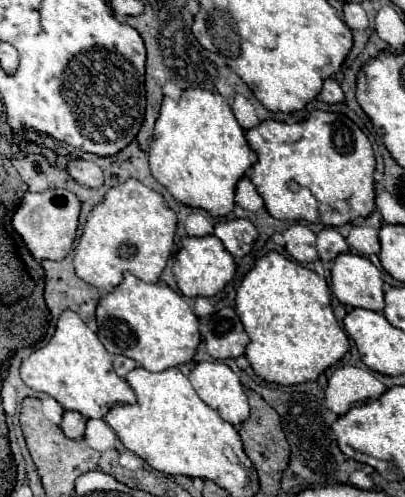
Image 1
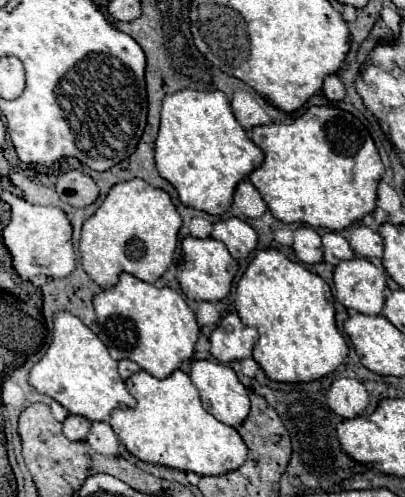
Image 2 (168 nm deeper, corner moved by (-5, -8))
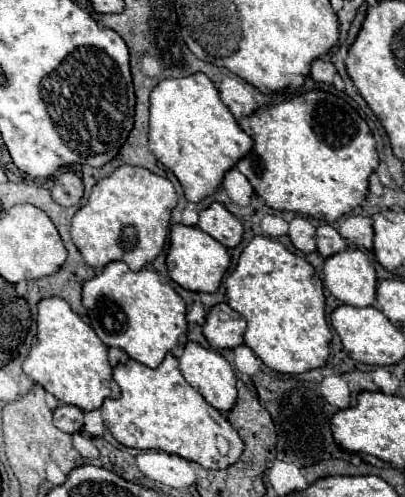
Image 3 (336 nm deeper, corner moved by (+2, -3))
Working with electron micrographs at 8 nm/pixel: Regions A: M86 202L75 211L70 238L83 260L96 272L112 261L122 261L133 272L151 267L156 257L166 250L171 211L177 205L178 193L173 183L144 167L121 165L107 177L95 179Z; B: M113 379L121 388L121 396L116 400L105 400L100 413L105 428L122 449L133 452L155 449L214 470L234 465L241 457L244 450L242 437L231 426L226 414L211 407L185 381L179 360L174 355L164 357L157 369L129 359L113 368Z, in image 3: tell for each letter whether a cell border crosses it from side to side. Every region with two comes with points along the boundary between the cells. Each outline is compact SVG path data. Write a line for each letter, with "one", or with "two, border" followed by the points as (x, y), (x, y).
A: one
B: one

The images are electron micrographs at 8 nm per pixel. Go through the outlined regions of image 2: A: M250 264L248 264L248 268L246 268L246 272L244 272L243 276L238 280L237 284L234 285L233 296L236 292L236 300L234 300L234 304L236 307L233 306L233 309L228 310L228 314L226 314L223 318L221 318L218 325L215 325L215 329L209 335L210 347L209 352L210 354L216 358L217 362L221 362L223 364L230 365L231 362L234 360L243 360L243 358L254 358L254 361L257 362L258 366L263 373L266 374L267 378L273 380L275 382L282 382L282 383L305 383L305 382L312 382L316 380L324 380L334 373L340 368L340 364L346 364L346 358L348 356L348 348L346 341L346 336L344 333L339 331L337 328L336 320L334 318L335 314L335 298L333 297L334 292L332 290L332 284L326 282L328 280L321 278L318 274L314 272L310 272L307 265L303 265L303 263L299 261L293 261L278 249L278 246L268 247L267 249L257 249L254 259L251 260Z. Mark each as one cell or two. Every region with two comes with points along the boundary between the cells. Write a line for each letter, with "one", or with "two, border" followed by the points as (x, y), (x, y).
A: two, border (233, 308), (244, 323), (257, 329), (258, 337), (251, 349), (251, 357)

